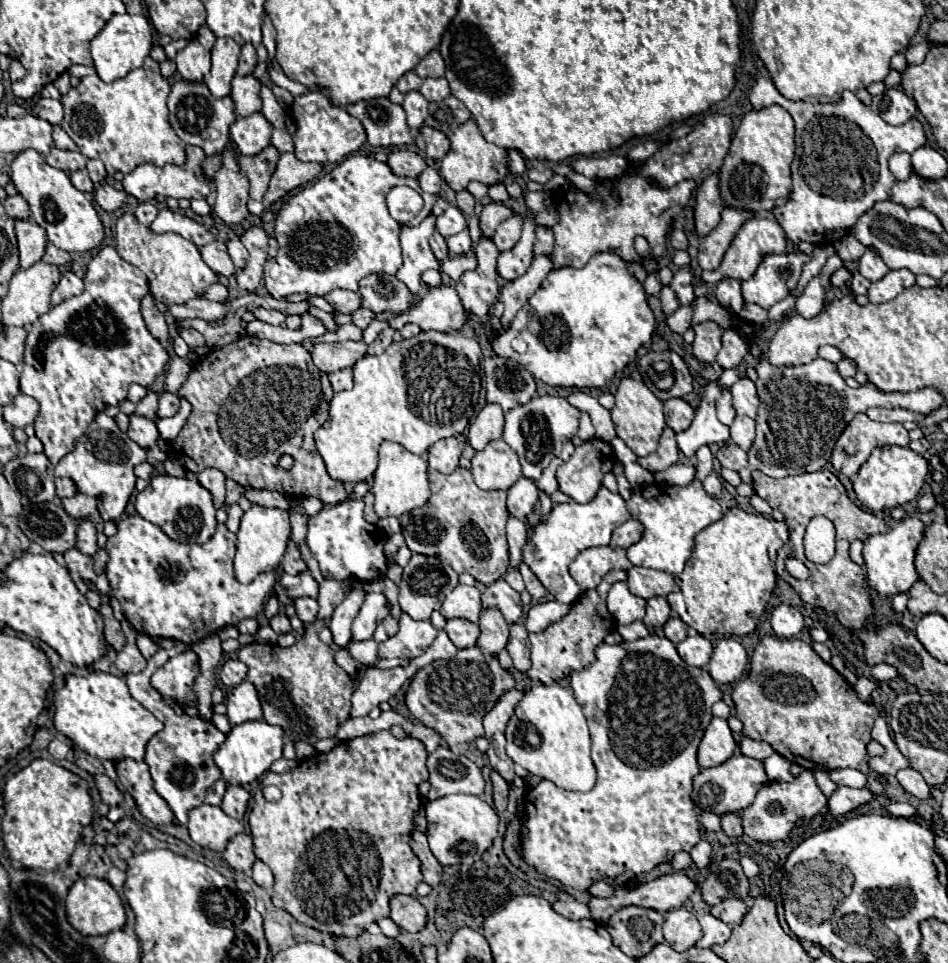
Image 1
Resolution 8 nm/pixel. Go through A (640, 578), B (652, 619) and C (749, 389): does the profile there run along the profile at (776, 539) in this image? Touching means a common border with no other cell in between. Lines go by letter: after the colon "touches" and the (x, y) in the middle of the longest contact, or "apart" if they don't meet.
A: touches (676, 584)
B: touches (669, 605)
C: apart

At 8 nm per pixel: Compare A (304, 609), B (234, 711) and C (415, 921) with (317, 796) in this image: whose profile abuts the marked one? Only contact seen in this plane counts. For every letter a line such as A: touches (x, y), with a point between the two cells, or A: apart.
A: apart
B: apart
C: touches (397, 894)

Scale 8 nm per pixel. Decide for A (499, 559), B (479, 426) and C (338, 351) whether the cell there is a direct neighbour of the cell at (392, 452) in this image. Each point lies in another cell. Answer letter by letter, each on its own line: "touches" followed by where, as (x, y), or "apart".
A: touches (426, 501)
B: apart
C: apart

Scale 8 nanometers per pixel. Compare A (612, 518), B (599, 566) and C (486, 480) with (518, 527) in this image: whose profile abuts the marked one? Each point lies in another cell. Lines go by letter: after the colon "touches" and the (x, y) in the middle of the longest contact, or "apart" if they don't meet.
A: touches (523, 550)
B: apart
C: apart

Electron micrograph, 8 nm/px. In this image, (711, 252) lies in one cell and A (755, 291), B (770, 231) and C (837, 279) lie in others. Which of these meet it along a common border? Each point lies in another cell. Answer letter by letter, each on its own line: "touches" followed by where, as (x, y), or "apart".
A: apart
B: touches (729, 246)
C: apart

